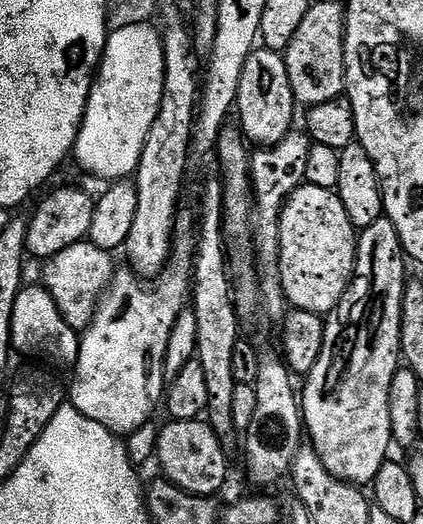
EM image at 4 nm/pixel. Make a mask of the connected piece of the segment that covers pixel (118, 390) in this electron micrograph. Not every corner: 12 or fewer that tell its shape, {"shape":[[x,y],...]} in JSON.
{"shape":[[185,239],[165,283],[118,270],[68,402],[114,433],[162,406],[191,295]]}

